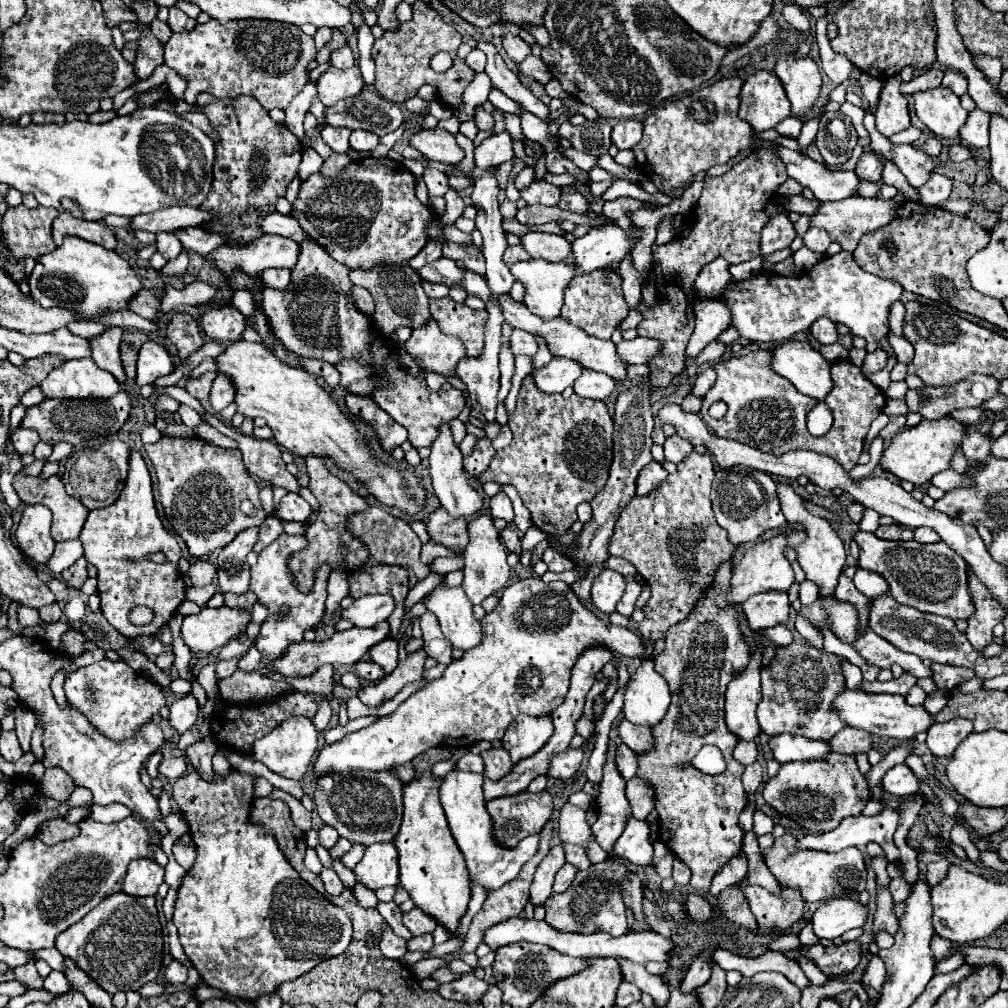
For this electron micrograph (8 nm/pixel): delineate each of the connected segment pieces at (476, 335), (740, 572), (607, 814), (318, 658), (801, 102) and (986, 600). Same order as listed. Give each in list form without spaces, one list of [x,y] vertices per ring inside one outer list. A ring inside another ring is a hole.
[[[449,296],[429,302],[431,316],[445,334],[457,336],[467,350],[467,356],[477,356],[483,350],[485,310],[471,310],[465,304],[453,302]]]
[[[775,536],[767,542],[755,544],[737,564],[737,568],[731,570],[731,582],[729,582],[729,592],[715,596],[715,606],[717,608],[727,608],[727,606],[739,606],[743,604],[749,596],[759,594],[759,592],[769,592],[769,590],[789,590],[793,584],[793,568],[791,562],[785,558],[783,550],[787,546],[785,536]]]
[[[609,742],[605,774],[601,782],[601,792],[597,798],[597,822],[591,826],[597,844],[607,852],[613,854],[613,846],[625,828],[625,818],[631,818],[629,800],[625,796],[625,780],[619,778],[617,766],[613,766],[615,742]]]
[[[381,622],[373,628],[351,628],[343,632],[335,632],[329,640],[325,642],[299,642],[297,646],[289,648],[289,654],[281,658],[281,662],[265,662],[271,672],[279,672],[283,676],[311,676],[321,664],[333,664],[333,666],[345,666],[345,664],[355,664],[359,662],[369,648],[379,644],[381,640],[389,638],[389,622]]]
[[[783,54],[775,64],[775,74],[787,92],[793,114],[803,116],[815,104],[821,90],[817,62],[809,56],[799,58],[795,54]]]
[[[967,570],[967,576],[975,614],[967,620],[969,626],[965,630],[965,636],[967,640],[971,640],[973,648],[983,650],[987,644],[993,642],[993,626],[1005,618],[1005,606],[991,596],[987,586],[971,570]]]

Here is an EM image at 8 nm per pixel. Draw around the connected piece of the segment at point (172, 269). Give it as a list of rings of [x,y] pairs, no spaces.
[[[183,250],[175,260],[169,260],[165,266],[163,266],[163,274],[171,274],[171,276],[181,276],[181,274],[185,274],[185,270],[187,270],[187,264],[189,264],[189,260],[187,260],[187,250]]]

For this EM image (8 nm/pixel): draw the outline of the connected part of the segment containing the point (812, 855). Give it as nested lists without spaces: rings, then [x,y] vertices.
[[[791,834],[777,838],[773,848],[767,850],[765,862],[767,862],[769,870],[773,872],[773,876],[783,886],[799,888],[805,902],[825,902],[829,898],[837,898],[837,896],[845,896],[845,894],[851,894],[855,898],[855,896],[859,896],[859,892],[865,890],[867,868],[865,868],[861,850],[845,848],[837,854],[821,854],[815,850],[799,850],[799,854],[793,854],[793,858],[789,858],[787,852],[789,852],[789,846],[793,846],[793,842],[797,842],[797,838]]]

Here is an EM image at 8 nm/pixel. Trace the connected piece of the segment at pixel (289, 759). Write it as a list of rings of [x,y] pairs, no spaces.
[[[289,718],[275,730],[271,730],[267,736],[257,740],[257,746],[253,746],[253,758],[263,762],[271,772],[291,778],[291,780],[303,780],[303,776],[309,772],[311,758],[317,750],[317,730],[313,726],[313,720],[309,718]]]

